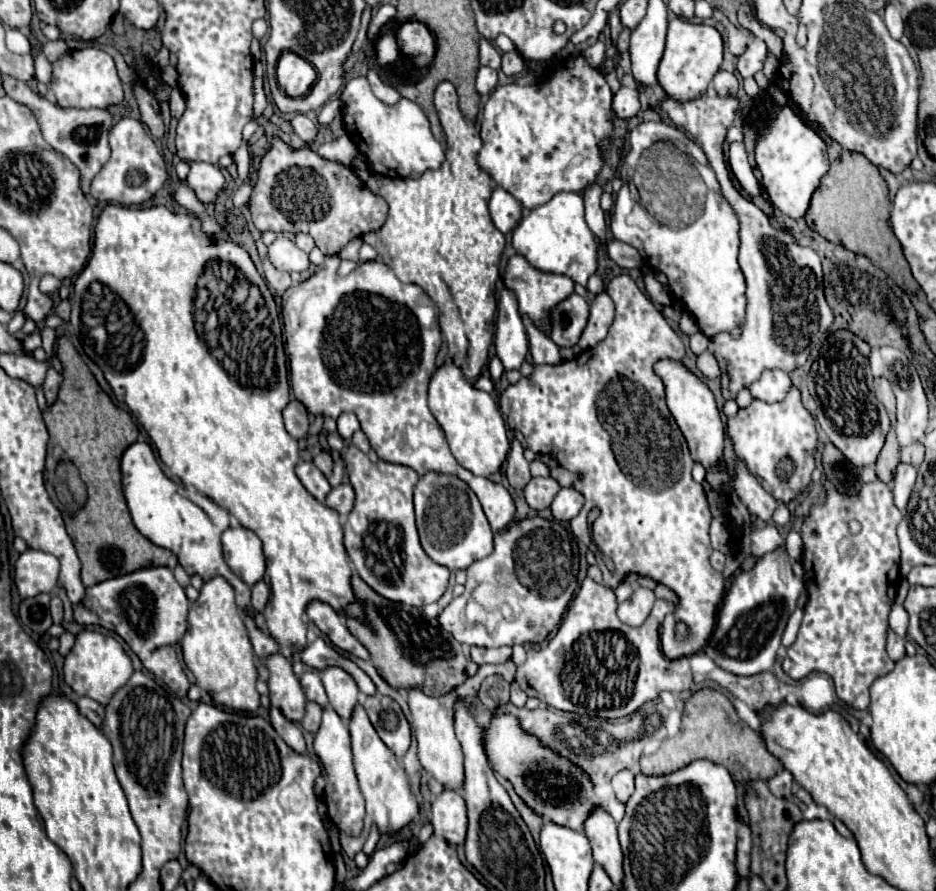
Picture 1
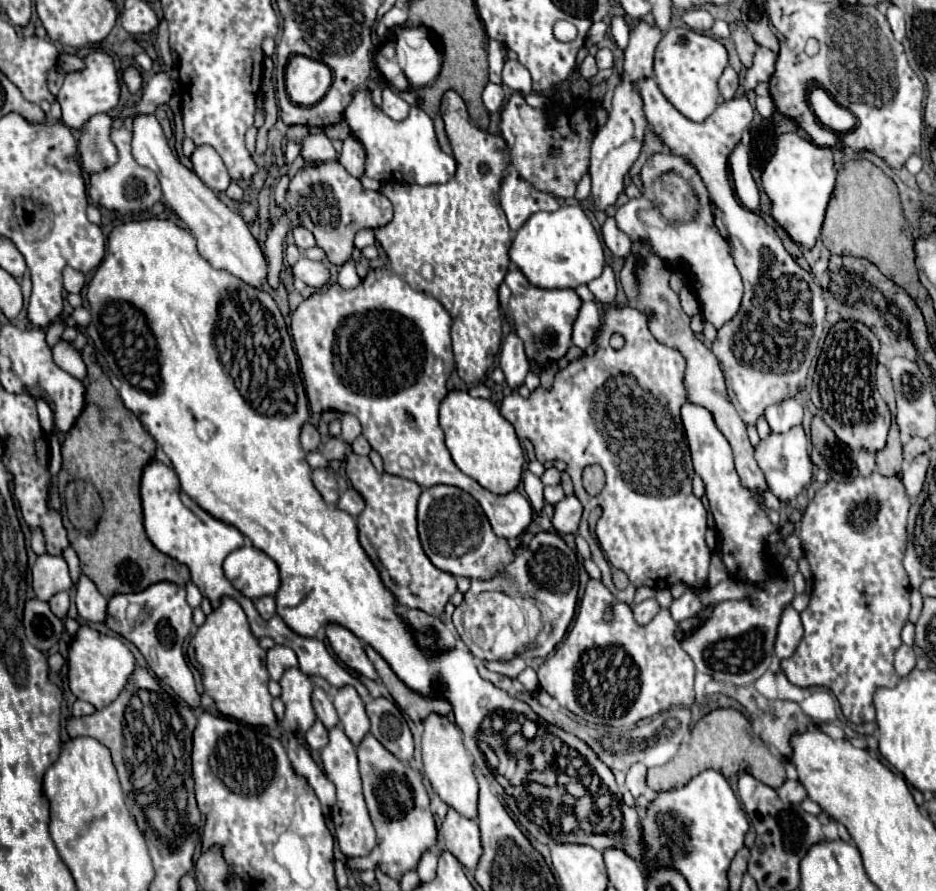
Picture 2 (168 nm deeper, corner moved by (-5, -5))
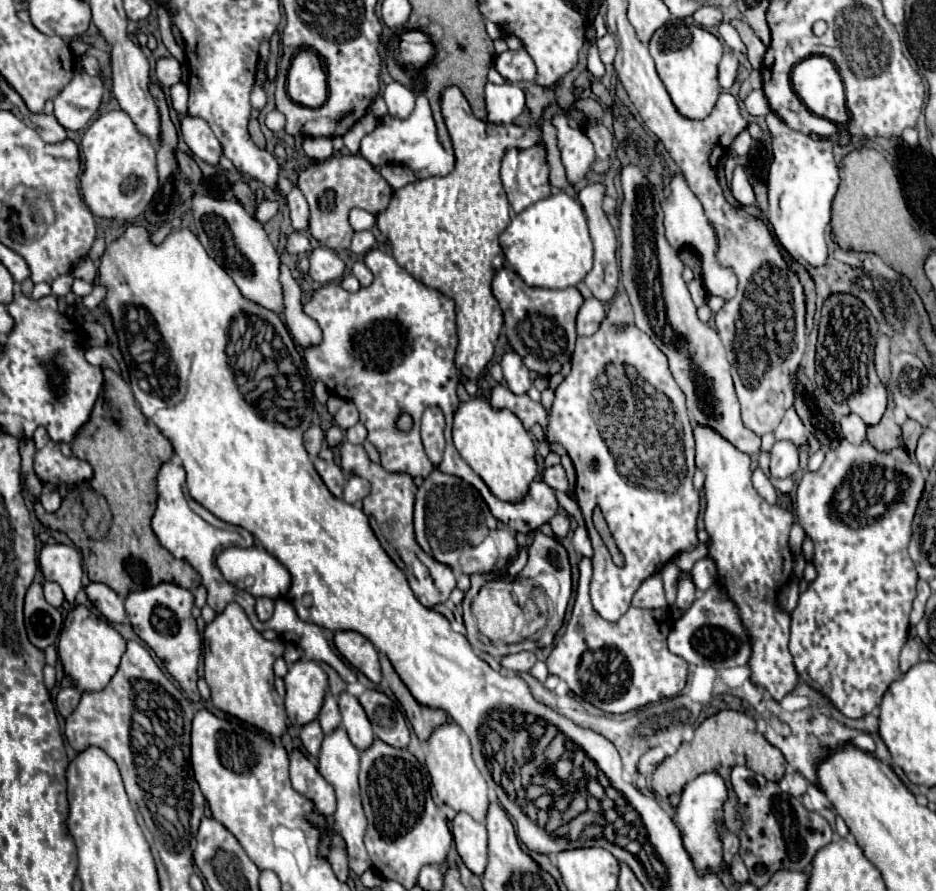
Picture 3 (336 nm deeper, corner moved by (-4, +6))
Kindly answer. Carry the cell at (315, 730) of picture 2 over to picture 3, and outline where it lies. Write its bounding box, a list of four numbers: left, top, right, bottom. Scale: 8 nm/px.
[300,719,324,755]

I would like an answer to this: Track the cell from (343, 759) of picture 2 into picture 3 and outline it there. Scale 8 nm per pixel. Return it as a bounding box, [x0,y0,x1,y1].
[318,727,372,875]

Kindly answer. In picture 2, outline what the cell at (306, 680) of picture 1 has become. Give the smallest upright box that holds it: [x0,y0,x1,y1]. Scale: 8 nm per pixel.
[313,688,339,730]

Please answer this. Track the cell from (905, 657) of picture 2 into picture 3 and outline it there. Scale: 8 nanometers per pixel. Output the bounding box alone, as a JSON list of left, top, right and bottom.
[900,639,920,673]

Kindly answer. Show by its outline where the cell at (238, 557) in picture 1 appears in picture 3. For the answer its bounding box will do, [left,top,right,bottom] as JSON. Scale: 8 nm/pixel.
[216,545,290,599]

